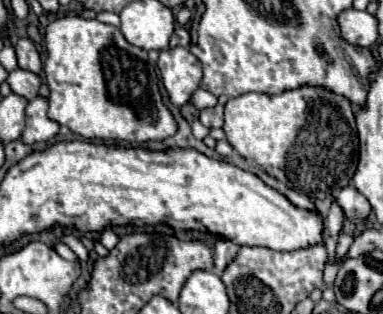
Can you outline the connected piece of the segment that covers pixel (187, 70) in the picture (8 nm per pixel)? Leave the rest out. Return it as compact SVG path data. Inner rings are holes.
M174 47L160 53L158 69L170 103L178 107L188 103L200 85L202 63L186 47Z

